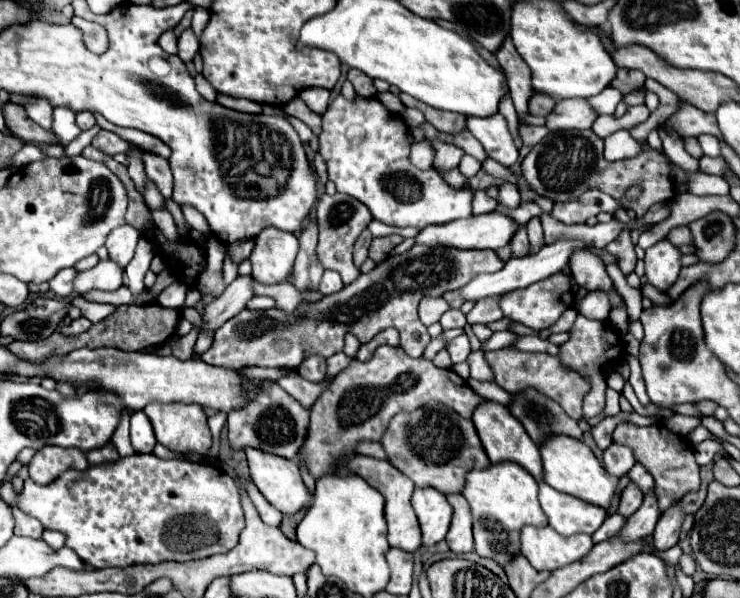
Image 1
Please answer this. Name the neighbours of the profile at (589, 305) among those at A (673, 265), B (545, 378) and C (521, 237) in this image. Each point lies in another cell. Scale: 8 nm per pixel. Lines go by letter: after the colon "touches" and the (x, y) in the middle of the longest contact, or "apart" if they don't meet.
A: apart
B: apart
C: apart

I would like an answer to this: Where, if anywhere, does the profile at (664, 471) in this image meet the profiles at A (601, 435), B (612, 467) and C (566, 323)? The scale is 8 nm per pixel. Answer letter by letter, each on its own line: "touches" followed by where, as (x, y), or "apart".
A: touches (614, 428)
B: touches (627, 447)
C: apart

